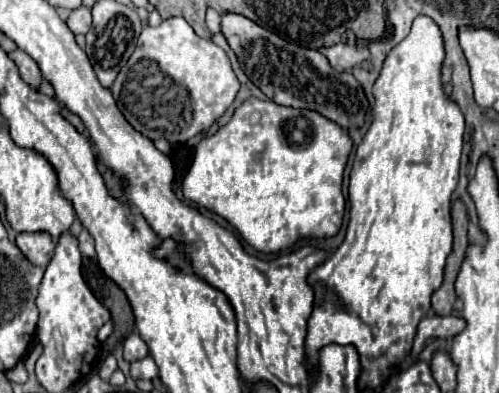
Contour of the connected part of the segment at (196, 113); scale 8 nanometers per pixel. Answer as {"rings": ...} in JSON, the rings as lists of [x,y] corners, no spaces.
{"rings":[[[171,17],[157,27],[143,27],[135,53],[127,65],[119,71],[111,93],[123,113],[123,117],[141,135],[155,139],[167,139],[169,143],[185,143],[201,131],[207,131],[233,103],[239,91],[239,81],[231,69],[229,57],[221,47],[209,39],[199,37],[183,17]]]}

